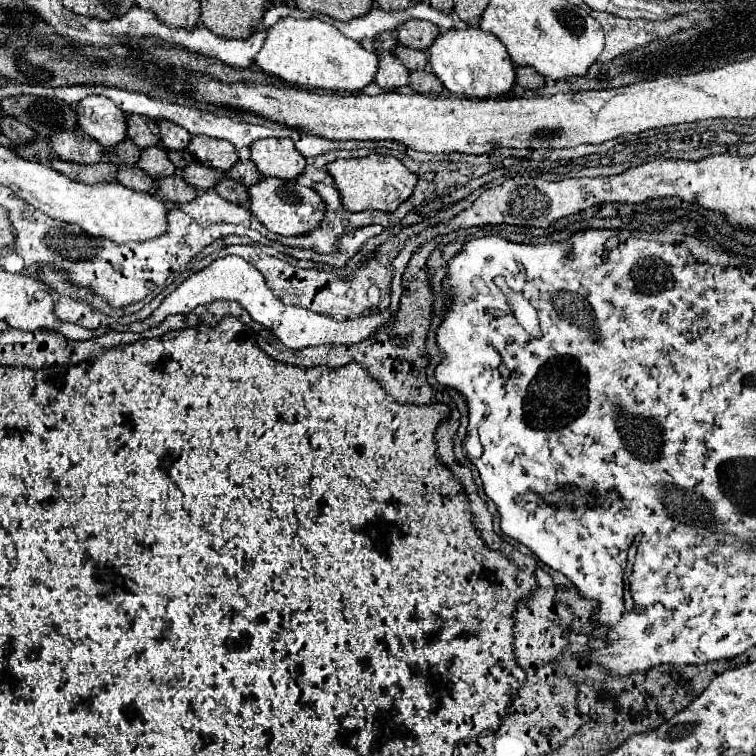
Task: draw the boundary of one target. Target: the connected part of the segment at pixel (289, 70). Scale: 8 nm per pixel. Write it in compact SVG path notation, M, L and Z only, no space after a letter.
M292 16L280 18L272 28L266 28L266 40L254 62L262 72L278 76L288 84L326 92L360 92L374 80L378 70L376 54L346 38L336 26L320 18L298 20Z

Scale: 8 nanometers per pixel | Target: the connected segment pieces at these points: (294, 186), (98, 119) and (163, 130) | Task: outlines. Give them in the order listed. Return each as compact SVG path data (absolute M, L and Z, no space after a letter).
M262 176L254 186L248 188L250 198L250 212L270 230L282 236L296 236L306 234L316 228L324 218L324 204L322 198L306 186L300 186L296 180L282 180L272 176Z
M90 94L76 106L78 128L98 140L102 148L112 148L126 138L126 116L106 96Z
M156 120L156 124L158 124L158 130L160 130L160 138L162 138L164 148L184 150L186 144L190 142L190 134L182 126L168 122L168 120Z

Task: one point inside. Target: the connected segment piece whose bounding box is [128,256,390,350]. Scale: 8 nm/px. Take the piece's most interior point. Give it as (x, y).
(230, 278)

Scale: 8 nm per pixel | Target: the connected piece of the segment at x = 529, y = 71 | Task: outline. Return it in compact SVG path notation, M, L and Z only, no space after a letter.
M518 66L516 68L516 84L526 90L538 90L544 86L544 78L530 66Z

